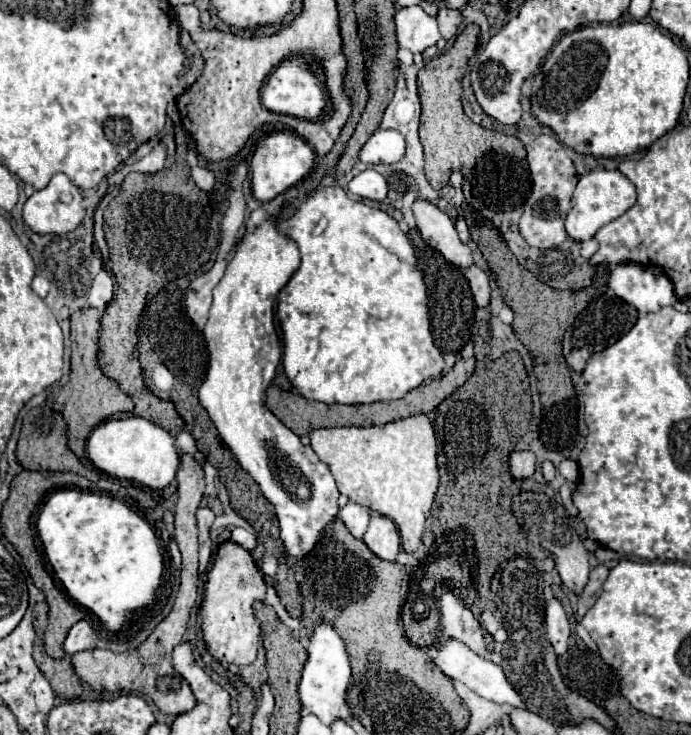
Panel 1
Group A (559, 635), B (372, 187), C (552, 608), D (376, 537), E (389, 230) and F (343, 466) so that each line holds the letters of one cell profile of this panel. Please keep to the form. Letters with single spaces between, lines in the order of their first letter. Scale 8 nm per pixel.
A C
B
D
E
F

